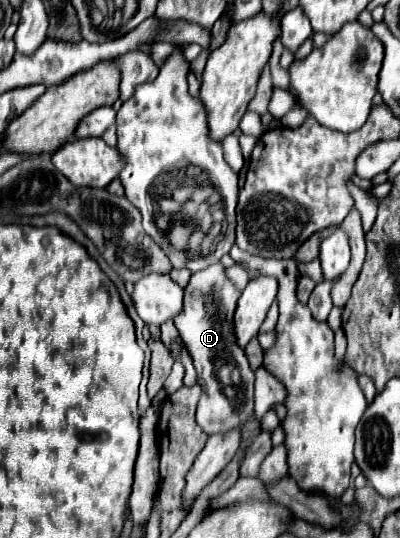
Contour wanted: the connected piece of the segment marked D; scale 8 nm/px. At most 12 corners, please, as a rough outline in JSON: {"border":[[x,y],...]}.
{"border":[[221,263],[191,275],[173,323],[203,389],[207,435],[251,421],[255,373],[235,341],[241,291]]}

